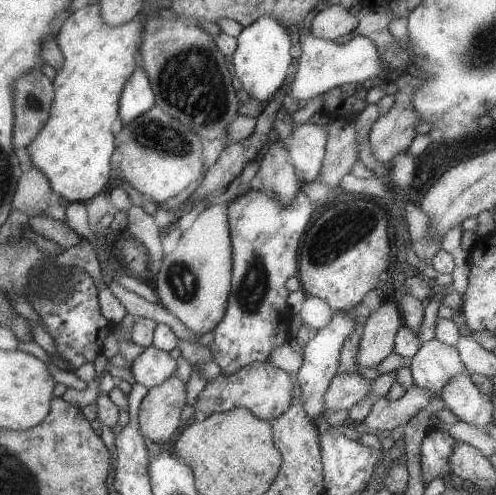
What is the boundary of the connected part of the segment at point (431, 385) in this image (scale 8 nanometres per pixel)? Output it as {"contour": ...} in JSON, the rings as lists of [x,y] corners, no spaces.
{"contour":[[[435,337],[421,343],[407,363],[415,388],[436,393],[445,382],[449,382],[449,376],[465,373],[457,349],[441,344]]]}

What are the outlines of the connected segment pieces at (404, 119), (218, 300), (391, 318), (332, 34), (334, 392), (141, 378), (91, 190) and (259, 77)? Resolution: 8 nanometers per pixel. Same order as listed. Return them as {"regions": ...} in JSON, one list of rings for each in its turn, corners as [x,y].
{"regions":[[[[403,72],[397,80],[394,80],[394,83],[397,85],[397,90],[395,90],[394,93],[395,100],[391,108],[389,108],[385,114],[378,116],[368,132],[369,150],[371,150],[373,158],[382,165],[389,163],[389,160],[391,160],[395,154],[407,150],[409,143],[417,134],[414,128],[421,123],[417,112],[415,112],[413,106],[411,106],[411,94],[415,92],[417,86],[423,84],[423,80]]],[[[261,155],[243,166],[243,170],[223,188],[225,190],[219,192],[219,202],[199,213],[191,226],[180,234],[175,249],[161,256],[154,294],[158,303],[183,322],[191,334],[209,333],[224,316],[232,276],[232,235],[227,206],[251,189],[250,182],[259,168]]],[[[383,301],[365,318],[355,351],[358,372],[365,368],[375,368],[381,360],[391,354],[394,335],[401,328],[398,313],[393,302]]],[[[340,3],[322,7],[320,11],[312,13],[308,21],[309,33],[313,37],[333,41],[349,34],[355,26],[357,18]]],[[[335,373],[323,394],[323,408],[329,410],[349,410],[359,399],[371,390],[371,380],[360,374]]],[[[149,345],[131,361],[130,374],[135,383],[149,389],[173,375],[175,368],[175,360],[166,351]]],[[[81,2],[75,12],[71,12],[57,32],[57,46],[63,54],[63,64],[53,76],[53,102],[49,110],[49,118],[45,126],[35,134],[33,142],[27,146],[27,156],[33,168],[43,172],[49,186],[56,196],[65,198],[67,202],[84,203],[95,196],[109,178],[109,156],[113,152],[113,134],[109,130],[111,122],[117,116],[117,100],[120,100],[120,90],[124,89],[138,63],[141,46],[143,20],[137,16],[119,26],[107,26],[101,18],[99,2],[85,4]]],[[[261,16],[249,26],[243,27],[236,37],[236,46],[231,54],[233,72],[241,84],[241,94],[254,100],[269,100],[283,84],[287,67],[291,64],[289,56],[291,40],[285,28],[270,16]]]]}

